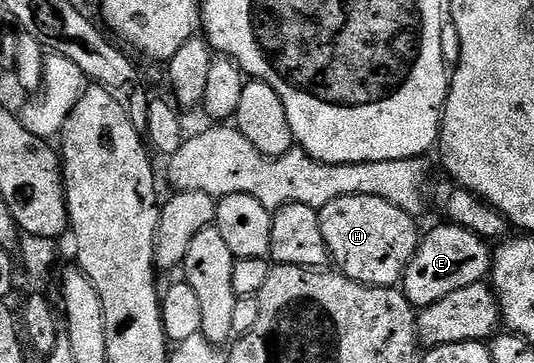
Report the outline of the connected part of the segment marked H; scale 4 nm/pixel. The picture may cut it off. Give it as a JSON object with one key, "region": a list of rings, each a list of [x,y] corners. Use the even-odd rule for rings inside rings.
{"region":[[[372,196],[333,198],[333,202],[318,209],[318,213],[321,222],[321,238],[325,238],[325,246],[330,259],[342,275],[348,276],[358,284],[367,284],[371,288],[393,288],[402,281],[421,239],[421,231],[419,232],[418,226],[415,225],[418,224],[416,217],[393,206],[385,198],[373,198]]]}

